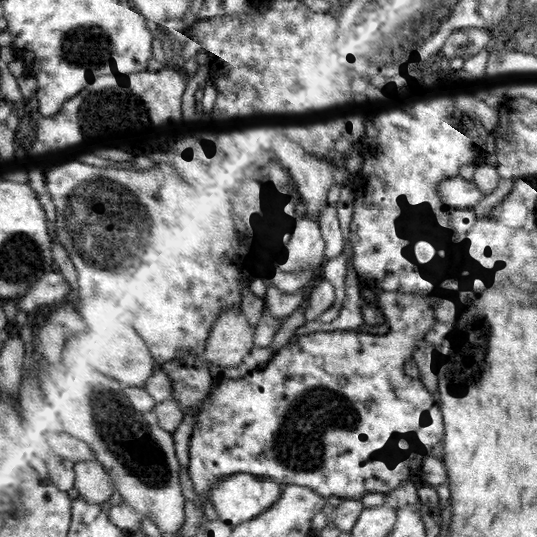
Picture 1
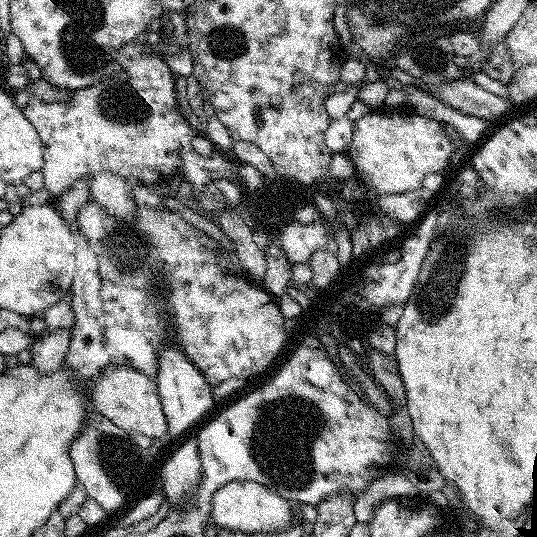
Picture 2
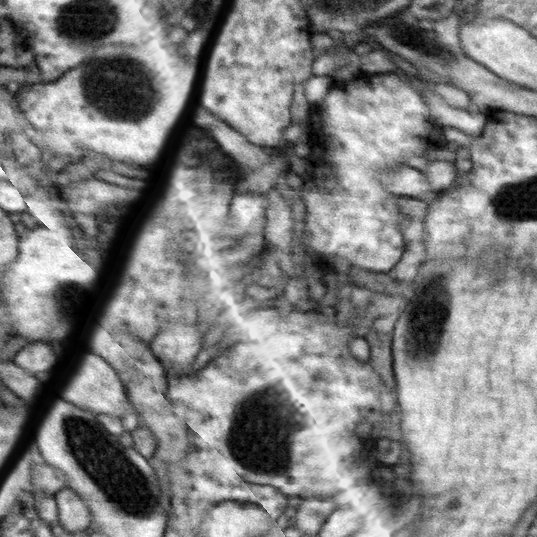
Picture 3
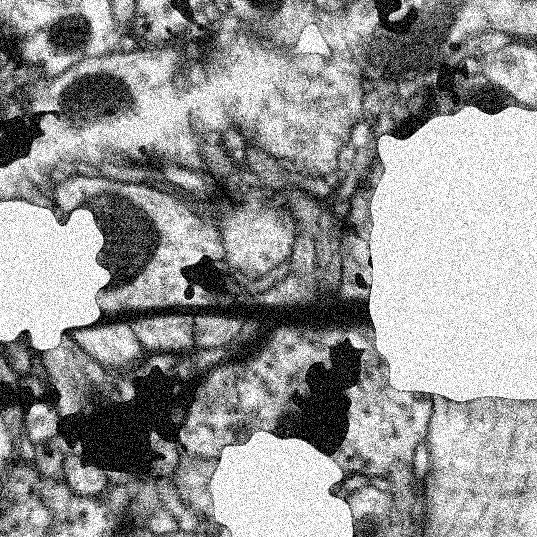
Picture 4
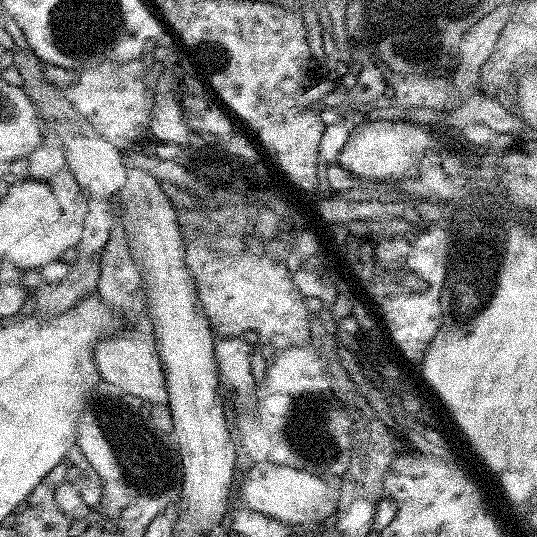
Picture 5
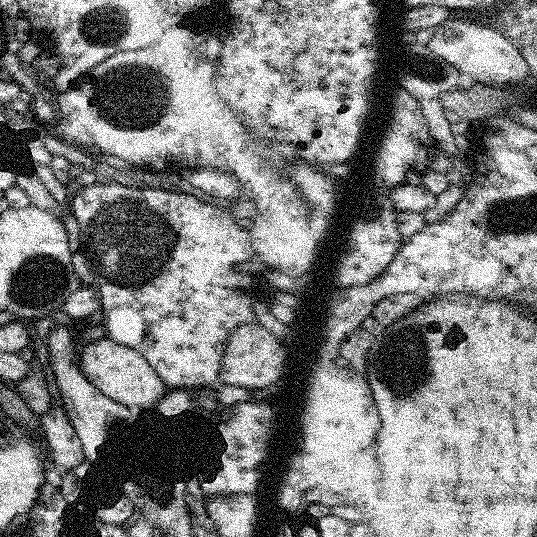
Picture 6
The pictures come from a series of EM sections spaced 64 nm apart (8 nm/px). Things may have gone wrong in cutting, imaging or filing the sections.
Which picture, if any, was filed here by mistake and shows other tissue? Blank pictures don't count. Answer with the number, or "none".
none

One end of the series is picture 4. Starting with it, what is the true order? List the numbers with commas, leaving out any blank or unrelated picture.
4, 6, 1, 3, 2, 5

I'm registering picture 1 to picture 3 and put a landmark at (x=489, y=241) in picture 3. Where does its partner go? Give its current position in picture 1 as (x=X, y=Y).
(x=531, y=253)

